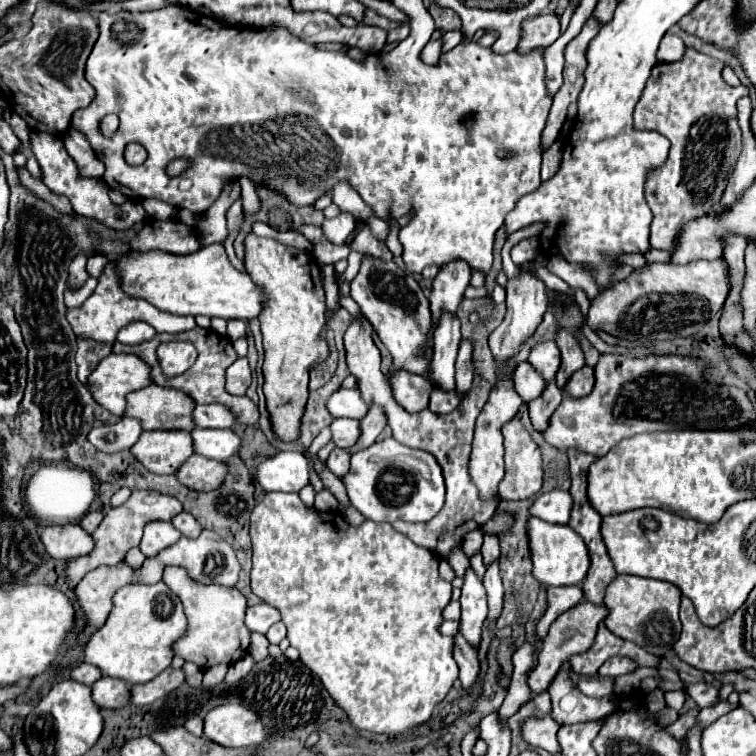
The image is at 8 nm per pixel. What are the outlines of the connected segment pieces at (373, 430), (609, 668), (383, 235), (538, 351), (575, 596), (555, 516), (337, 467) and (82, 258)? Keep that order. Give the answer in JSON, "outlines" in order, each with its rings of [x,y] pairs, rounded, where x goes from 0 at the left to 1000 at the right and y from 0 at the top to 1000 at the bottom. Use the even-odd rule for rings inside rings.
{"outlines":[[[[492,534],[487,548],[479,553],[479,579],[474,582],[474,590],[468,590],[468,598],[476,593],[484,593],[489,587],[497,585],[500,574],[508,569],[511,563],[511,545],[508,537],[503,534]]],[[[810,868],[804,876],[796,878],[796,884],[791,886],[794,894],[810,894],[817,897],[823,892],[833,892],[844,884],[844,878],[836,870],[825,870],[825,868]]],[[[497,287],[488,288],[484,294],[489,299],[493,311],[503,319],[509,320],[515,308],[513,296]]],[[[728,450],[728,452],[720,452],[720,455],[712,455],[698,479],[704,479],[709,484],[709,489],[714,489],[714,495],[722,500],[722,503],[730,503],[741,487],[741,463],[738,458]]],[[[733,775],[733,778],[725,778],[725,807],[710,825],[710,840],[720,844],[725,839],[728,825],[741,812],[754,807],[765,796],[770,796],[770,791],[772,791],[772,783],[770,783],[767,775]]],[[[730,648],[730,651],[722,651],[722,653],[712,656],[712,661],[704,667],[701,677],[704,677],[704,683],[712,683],[722,690],[751,693],[757,669],[759,669],[759,661],[757,661],[754,651]]],[[[442,593],[439,601],[431,608],[431,616],[447,630],[452,632],[452,627],[458,627],[458,622],[463,622],[463,598],[455,593]]],[[[108,331],[101,341],[98,341],[98,347],[93,349],[93,368],[90,368],[90,376],[95,378],[95,381],[106,381],[111,373],[114,373],[114,368],[116,368],[116,360],[114,360],[114,333]]]]}

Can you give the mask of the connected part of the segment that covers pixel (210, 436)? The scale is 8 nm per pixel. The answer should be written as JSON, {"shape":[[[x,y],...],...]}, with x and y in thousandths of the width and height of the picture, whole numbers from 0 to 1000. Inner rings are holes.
{"shape":[[[259,566],[254,571],[257,595],[272,606],[302,608],[317,595],[317,577],[307,569],[270,569]]]}

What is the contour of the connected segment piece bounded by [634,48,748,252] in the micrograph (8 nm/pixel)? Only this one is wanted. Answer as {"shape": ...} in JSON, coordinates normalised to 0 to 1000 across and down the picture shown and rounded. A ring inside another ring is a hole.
{"shape":[[[910,63],[905,82],[865,87],[862,101],[849,122],[849,130],[841,138],[839,164],[844,169],[868,172],[889,188],[886,209],[881,212],[881,220],[862,225],[862,230],[857,233],[857,241],[854,241],[854,265],[865,283],[862,302],[860,302],[862,328],[892,333],[902,299],[913,291],[939,283],[950,272],[950,267],[960,251],[963,233],[968,230],[968,225],[976,214],[976,206],[981,201],[981,172],[979,172],[976,156],[974,156],[974,151],[976,151],[974,135],[989,124],[989,116],[963,114],[955,103],[955,90],[958,90],[958,85],[952,79],[926,71],[918,63]]]}

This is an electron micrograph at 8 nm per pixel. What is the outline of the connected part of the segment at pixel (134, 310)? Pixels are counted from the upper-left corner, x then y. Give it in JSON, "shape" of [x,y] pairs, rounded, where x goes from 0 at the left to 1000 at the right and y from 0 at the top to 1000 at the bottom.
{"shape":[[[153,344],[143,347],[135,357],[135,362],[130,365],[130,378],[124,384],[124,389],[103,407],[90,407],[90,426],[101,442],[101,447],[116,447],[132,455],[148,455],[153,450],[156,437],[161,437],[164,431],[169,431],[172,426],[196,426],[198,431],[206,434],[206,439],[225,439],[225,442],[235,442],[243,437],[251,437],[259,431],[254,418],[233,418],[217,410],[209,410],[206,405],[201,405],[198,399],[188,397],[188,394],[175,394],[169,392],[161,381],[159,381],[159,362],[153,354]]]}

